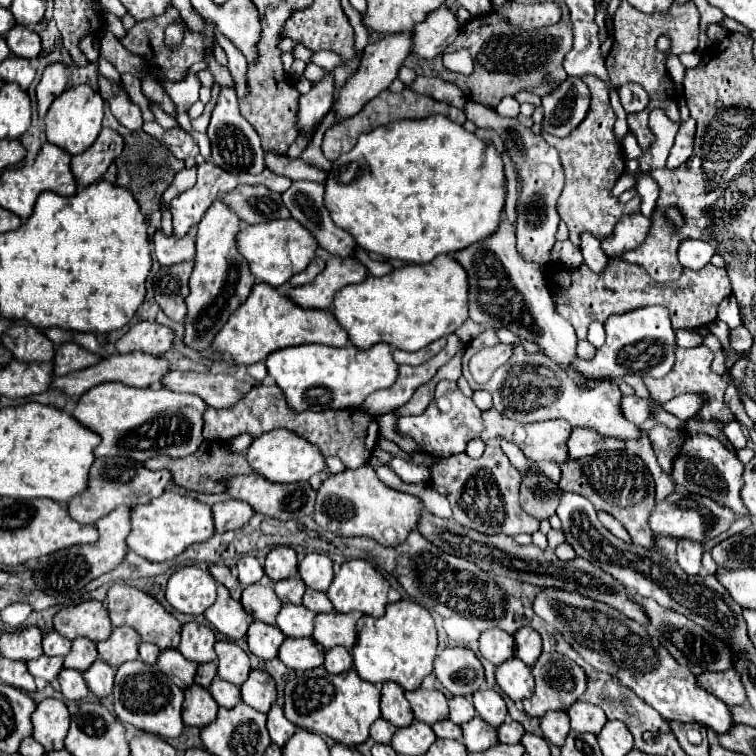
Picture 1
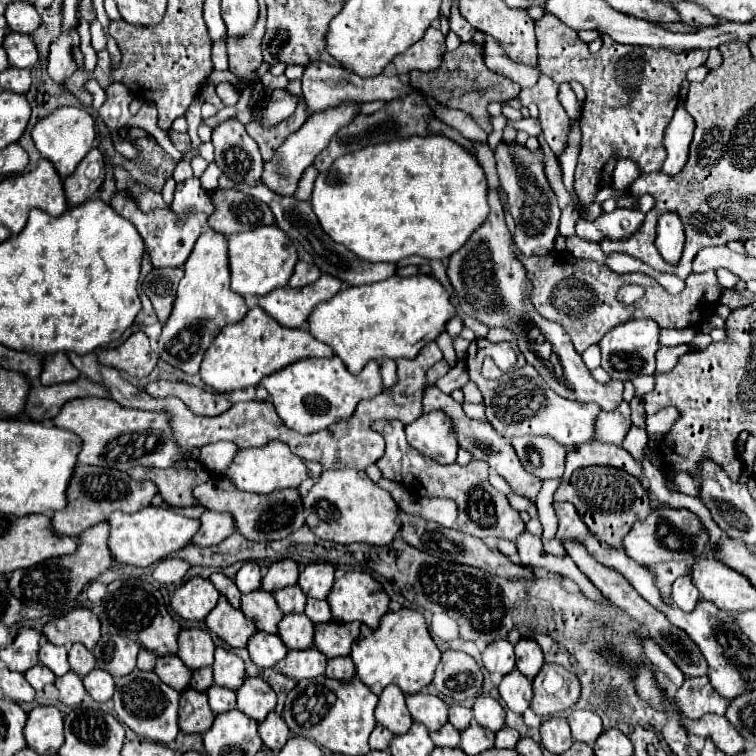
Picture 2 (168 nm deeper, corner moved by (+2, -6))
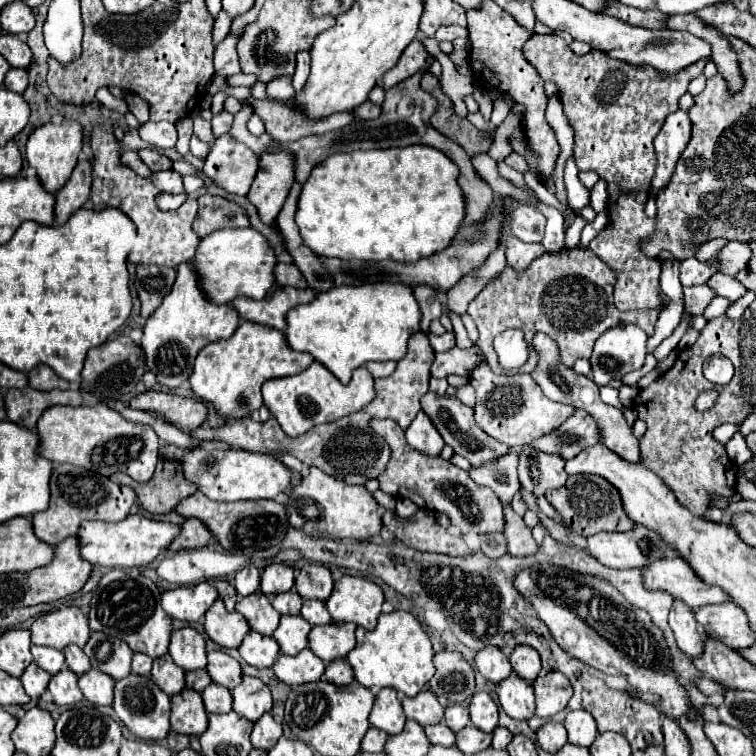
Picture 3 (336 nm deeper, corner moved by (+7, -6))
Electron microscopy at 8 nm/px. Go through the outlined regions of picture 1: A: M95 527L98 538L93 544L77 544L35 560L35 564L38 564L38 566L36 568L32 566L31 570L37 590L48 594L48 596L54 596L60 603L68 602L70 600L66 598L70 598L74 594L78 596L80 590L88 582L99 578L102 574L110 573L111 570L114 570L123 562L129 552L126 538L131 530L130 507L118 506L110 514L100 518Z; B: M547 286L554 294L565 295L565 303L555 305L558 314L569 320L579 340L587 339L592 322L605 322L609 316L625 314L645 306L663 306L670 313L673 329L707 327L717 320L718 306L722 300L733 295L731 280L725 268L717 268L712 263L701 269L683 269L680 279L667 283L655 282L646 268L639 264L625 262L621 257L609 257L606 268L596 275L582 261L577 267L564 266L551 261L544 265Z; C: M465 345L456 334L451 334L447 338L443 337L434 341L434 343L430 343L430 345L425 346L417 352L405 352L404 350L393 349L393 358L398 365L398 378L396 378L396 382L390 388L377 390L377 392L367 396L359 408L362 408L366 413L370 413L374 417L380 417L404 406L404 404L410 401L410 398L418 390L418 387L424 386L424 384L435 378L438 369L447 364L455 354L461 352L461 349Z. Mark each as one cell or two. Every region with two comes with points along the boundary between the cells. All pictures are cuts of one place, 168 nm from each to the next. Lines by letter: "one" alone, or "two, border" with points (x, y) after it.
A: one
B: one
C: two, border (446, 338), (441, 350), (428, 360), (418, 365), (398, 365)

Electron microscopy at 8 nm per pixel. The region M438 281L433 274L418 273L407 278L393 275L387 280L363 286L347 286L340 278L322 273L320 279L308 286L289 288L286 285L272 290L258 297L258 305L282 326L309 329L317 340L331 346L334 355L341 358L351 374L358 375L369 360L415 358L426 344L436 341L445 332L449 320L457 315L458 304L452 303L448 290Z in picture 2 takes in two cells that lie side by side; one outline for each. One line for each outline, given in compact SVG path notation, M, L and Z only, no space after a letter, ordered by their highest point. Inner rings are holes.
M322 273L320 279L302 288L278 288L258 297L258 305L288 328L306 328L308 317L322 302L333 298L345 285L340 278Z
M418 273L407 278L393 275L387 280L363 286L344 285L333 298L314 308L306 328L317 340L330 345L334 355L338 355L354 375L358 375L369 360L415 358L426 344L436 341L445 332L449 320L457 315L458 304L452 303L448 290L438 281L433 274Z

